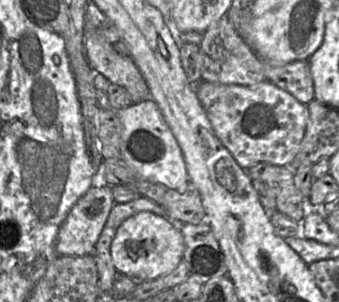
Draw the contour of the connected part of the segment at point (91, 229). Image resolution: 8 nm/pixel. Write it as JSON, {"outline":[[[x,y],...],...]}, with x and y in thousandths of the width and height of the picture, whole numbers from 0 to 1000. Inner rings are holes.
{"outline":[[[330,616],[268,619],[221,672],[174,755],[162,801],[171,848],[277,848],[280,811],[336,675]]]}

